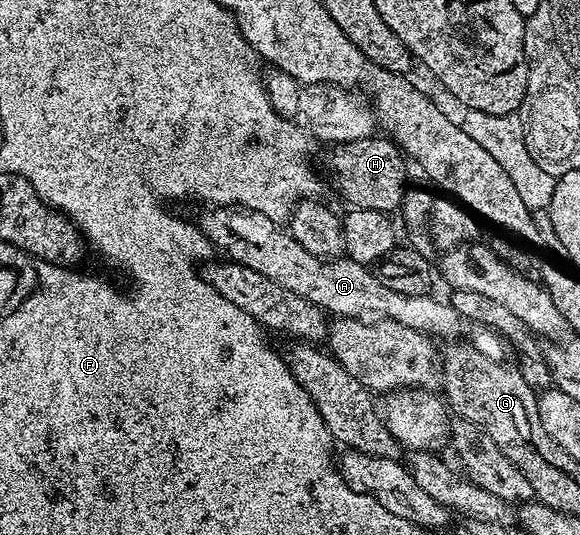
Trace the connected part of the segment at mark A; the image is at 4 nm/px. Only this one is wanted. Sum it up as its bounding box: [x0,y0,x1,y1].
[197,206,465,340]

